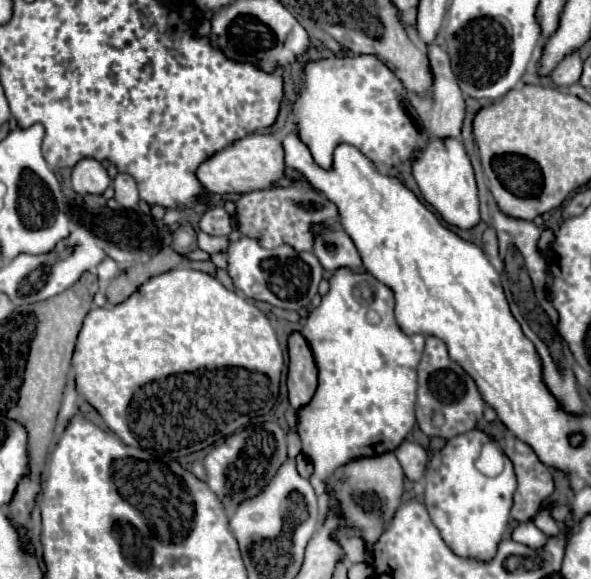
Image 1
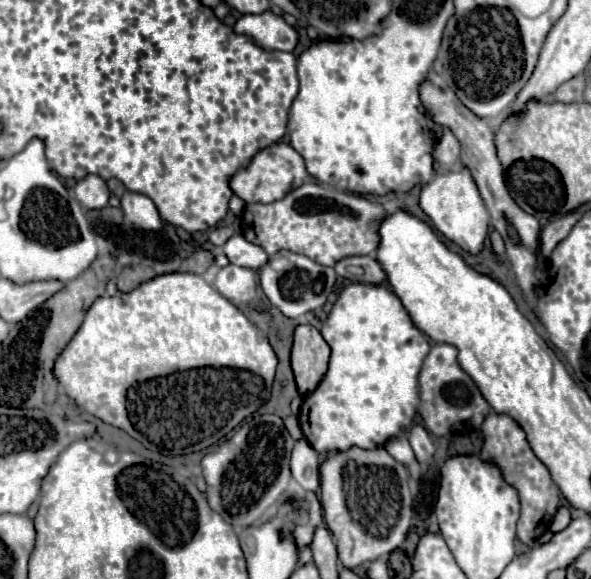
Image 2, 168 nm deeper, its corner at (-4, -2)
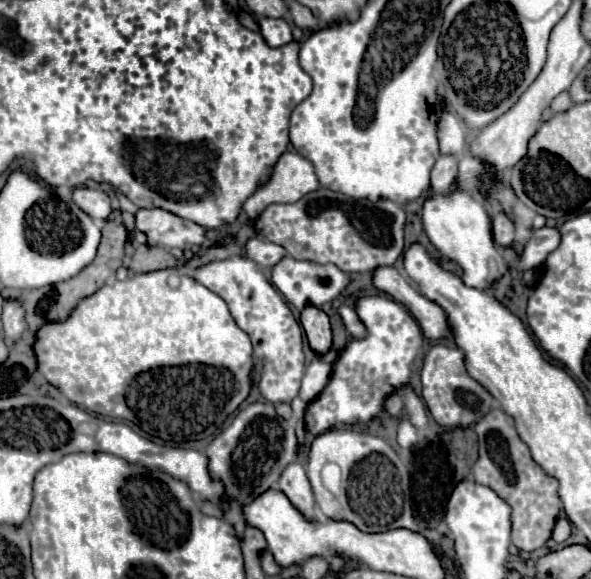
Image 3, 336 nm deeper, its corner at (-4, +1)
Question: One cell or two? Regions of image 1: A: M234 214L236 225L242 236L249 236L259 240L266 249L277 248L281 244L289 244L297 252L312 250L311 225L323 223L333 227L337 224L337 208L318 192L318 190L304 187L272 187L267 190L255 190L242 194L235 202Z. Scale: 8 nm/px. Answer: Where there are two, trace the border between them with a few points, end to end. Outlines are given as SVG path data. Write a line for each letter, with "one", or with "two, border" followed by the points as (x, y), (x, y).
A: one

